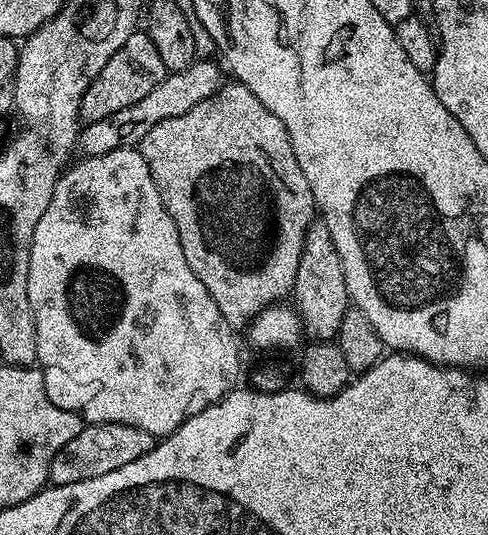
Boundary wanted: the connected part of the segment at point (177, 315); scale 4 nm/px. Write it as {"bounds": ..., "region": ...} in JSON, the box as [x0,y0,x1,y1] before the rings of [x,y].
{"bounds":[27,148,241,439],"region":[[[136,148],[120,149],[94,157],[82,156],[80,160],[78,165],[70,164],[57,180],[51,203],[47,203],[47,211],[43,211],[39,223],[35,223],[35,235],[31,239],[27,299],[31,299],[31,311],[35,315],[37,361],[47,370],[45,390],[55,407],[78,413],[82,422],[90,425],[123,423],[151,431],[157,439],[167,437],[188,417],[194,417],[208,405],[216,405],[238,384],[237,372],[241,369],[241,357],[237,354],[238,334],[229,326],[227,319],[223,319],[219,307],[215,307],[211,291],[203,287],[199,275],[195,275],[195,271],[191,271],[187,264],[183,243],[179,243],[179,231],[175,231],[175,219],[167,215],[167,207],[163,207],[163,199],[155,187],[155,179],[151,179],[147,159],[143,159],[141,152]]]}

